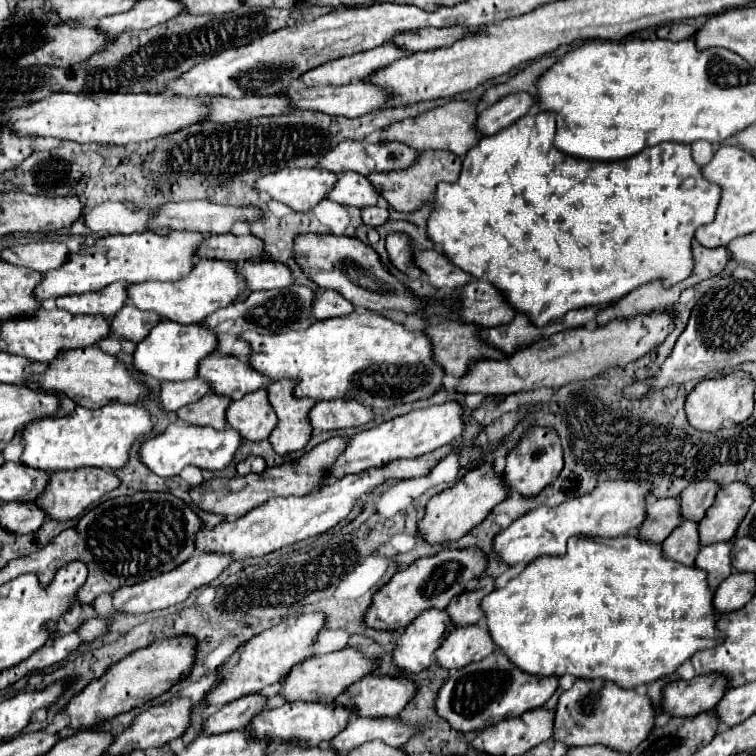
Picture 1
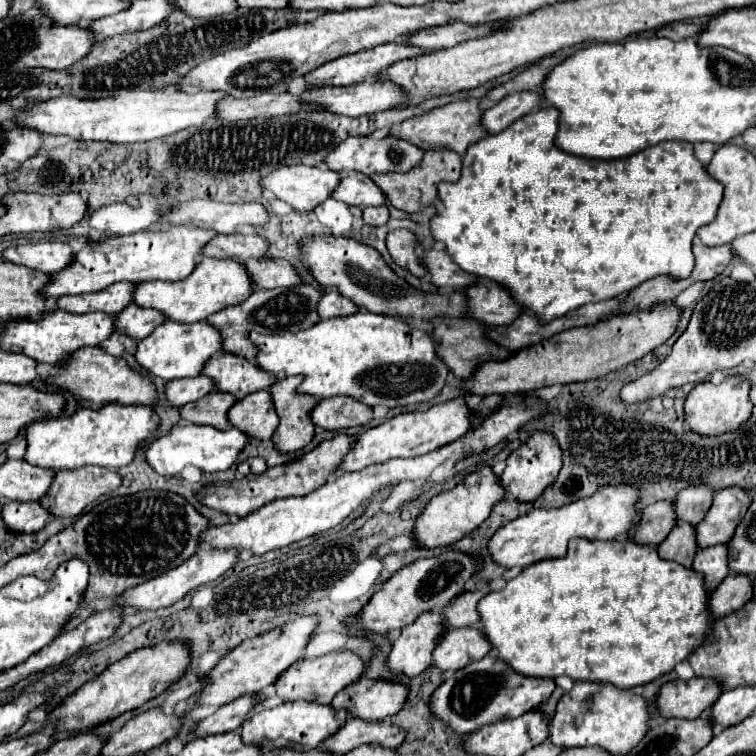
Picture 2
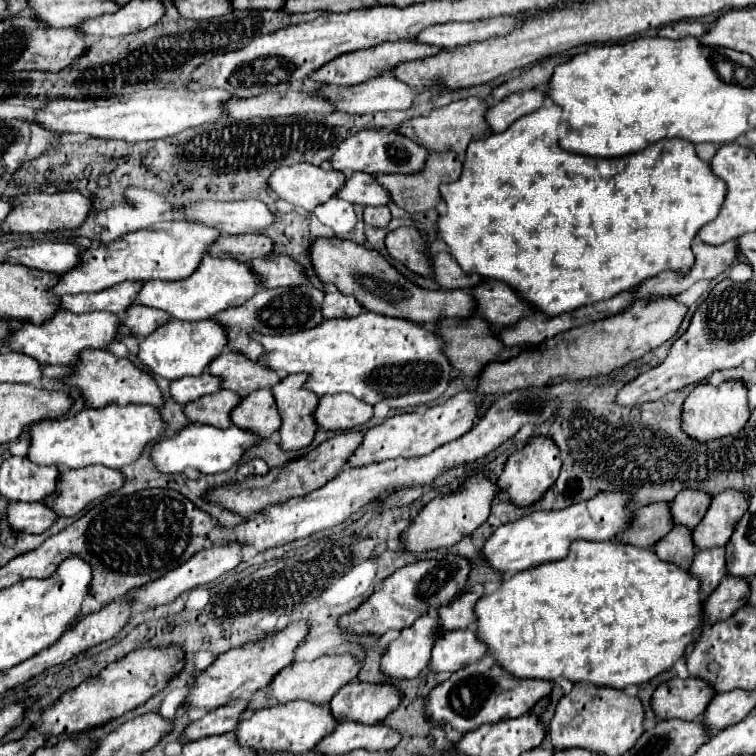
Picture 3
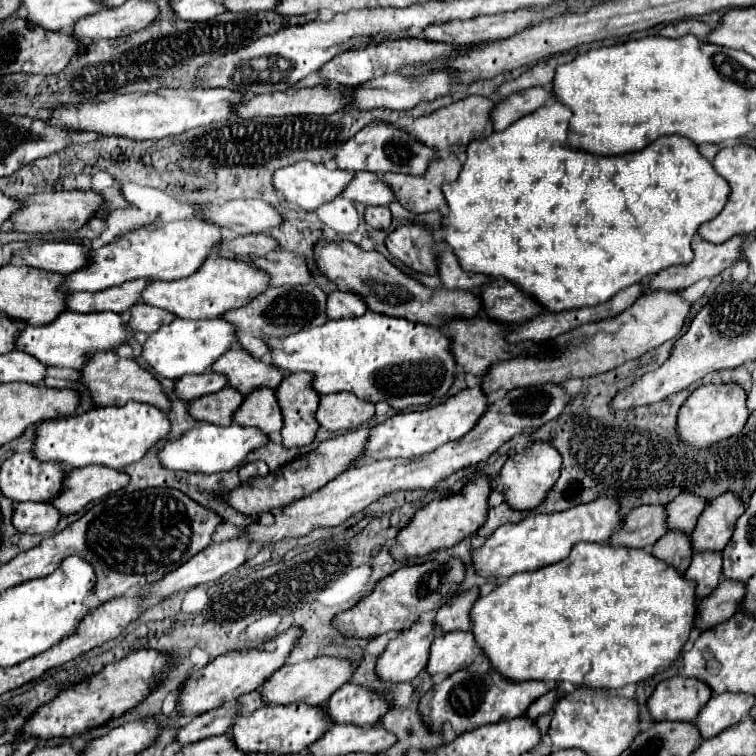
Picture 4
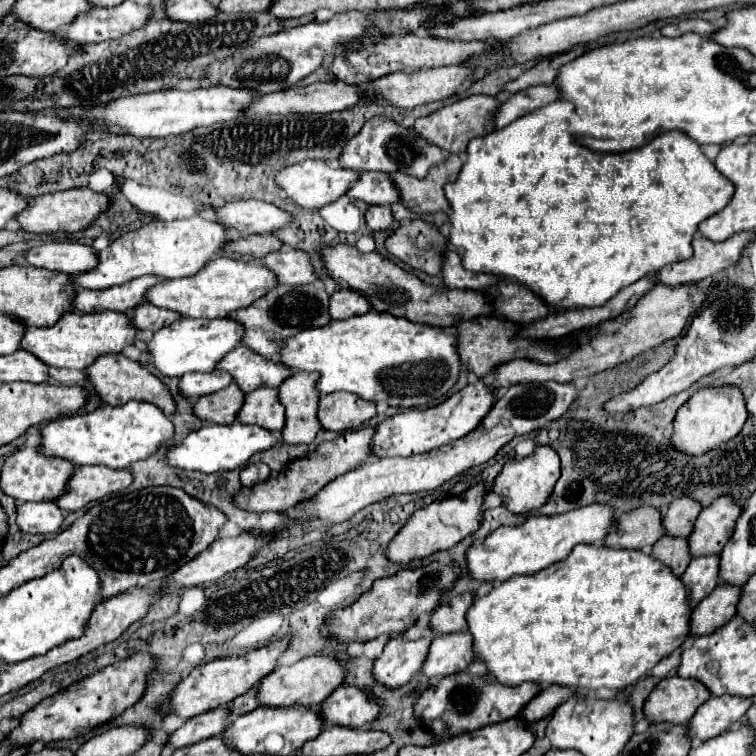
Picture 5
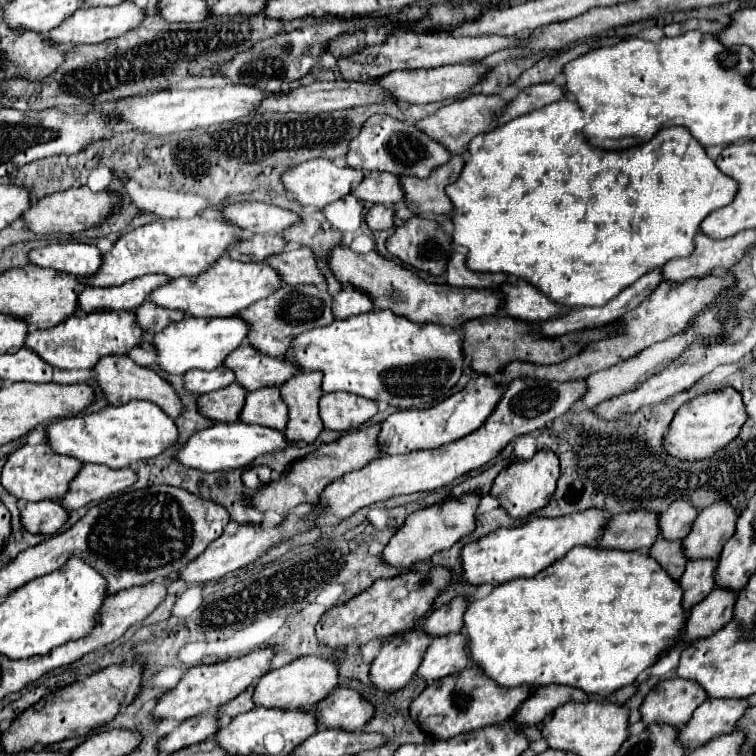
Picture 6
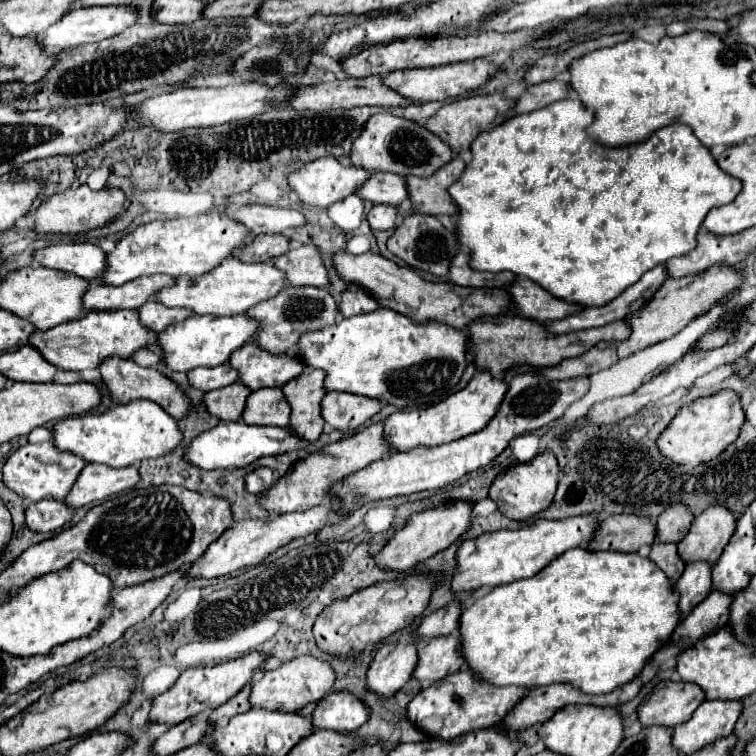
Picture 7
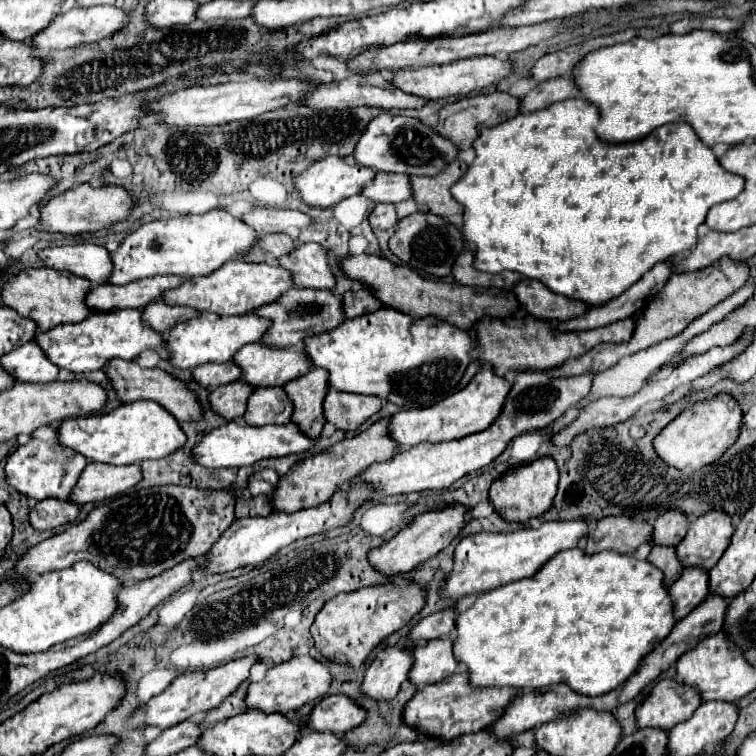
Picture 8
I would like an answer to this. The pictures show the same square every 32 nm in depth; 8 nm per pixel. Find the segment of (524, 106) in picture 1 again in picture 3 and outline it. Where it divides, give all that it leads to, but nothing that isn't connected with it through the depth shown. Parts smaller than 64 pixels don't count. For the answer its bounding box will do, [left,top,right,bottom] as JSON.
[486,90,546,132]

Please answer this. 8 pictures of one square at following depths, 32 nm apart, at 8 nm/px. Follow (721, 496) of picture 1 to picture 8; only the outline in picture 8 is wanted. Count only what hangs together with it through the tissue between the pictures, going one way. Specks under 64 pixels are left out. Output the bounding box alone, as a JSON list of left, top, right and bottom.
[676,510,732,568]

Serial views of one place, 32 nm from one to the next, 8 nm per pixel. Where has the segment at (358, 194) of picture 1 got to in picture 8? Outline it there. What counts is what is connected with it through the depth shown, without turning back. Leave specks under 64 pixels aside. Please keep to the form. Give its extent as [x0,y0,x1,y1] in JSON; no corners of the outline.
[360,172,412,204]

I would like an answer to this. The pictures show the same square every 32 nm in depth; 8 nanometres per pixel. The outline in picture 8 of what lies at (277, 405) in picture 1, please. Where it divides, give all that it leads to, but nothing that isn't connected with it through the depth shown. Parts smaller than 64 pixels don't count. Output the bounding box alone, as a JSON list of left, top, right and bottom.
[284,368,328,440]

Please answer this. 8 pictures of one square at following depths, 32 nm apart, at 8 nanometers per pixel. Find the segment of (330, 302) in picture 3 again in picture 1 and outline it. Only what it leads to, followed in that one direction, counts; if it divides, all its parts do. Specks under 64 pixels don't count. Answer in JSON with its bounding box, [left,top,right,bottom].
[312,290,354,320]

